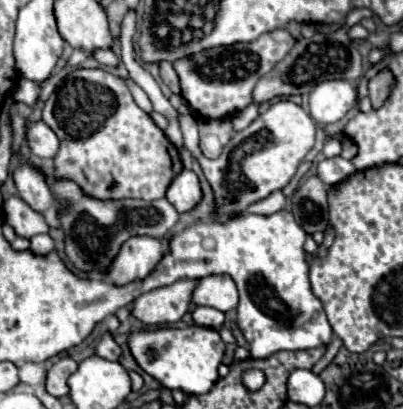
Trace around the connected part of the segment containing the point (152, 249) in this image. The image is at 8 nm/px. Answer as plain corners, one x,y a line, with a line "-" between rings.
132,236
122,244
118,258
110,264
110,278
114,284
126,284
132,280
146,278
158,262
168,254
170,238
154,236

